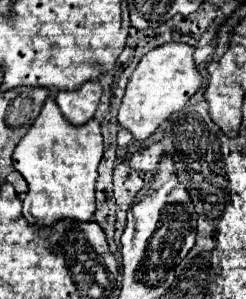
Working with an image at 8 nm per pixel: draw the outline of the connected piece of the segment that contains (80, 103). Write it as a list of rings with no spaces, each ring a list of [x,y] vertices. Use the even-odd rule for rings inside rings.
[[[84,82],[74,92],[58,92],[56,104],[58,104],[62,116],[70,124],[82,126],[94,116],[100,96],[102,96],[102,86],[98,82]]]

